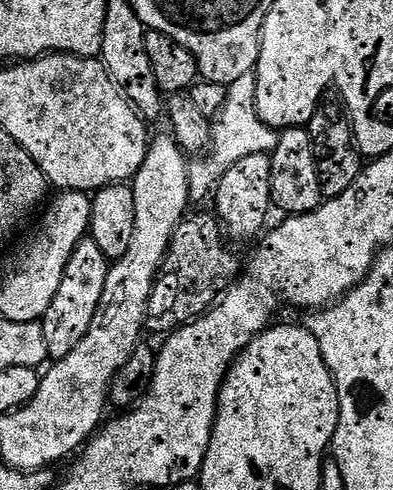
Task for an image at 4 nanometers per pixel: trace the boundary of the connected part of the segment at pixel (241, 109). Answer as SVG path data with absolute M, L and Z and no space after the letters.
M249 77L238 78L230 84L226 93L226 102L222 110L212 118L210 128L210 147L208 153L191 161L189 170L189 196L191 203L198 204L211 195L213 188L222 179L226 170L235 165L241 158L251 154L272 154L278 145L280 134L260 122L254 106L254 83Z

